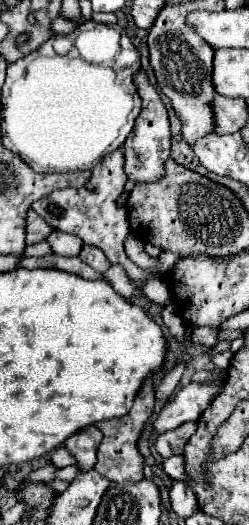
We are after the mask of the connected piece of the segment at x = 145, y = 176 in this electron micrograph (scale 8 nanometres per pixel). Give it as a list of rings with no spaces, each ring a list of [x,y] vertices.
[[[141,68],[133,76],[133,84],[141,96],[141,114],[135,120],[135,128],[123,144],[125,152],[125,174],[131,182],[157,182],[165,176],[165,162],[171,156],[171,134],[169,134],[169,118],[167,110],[157,94],[157,90],[149,84],[145,70]]]

